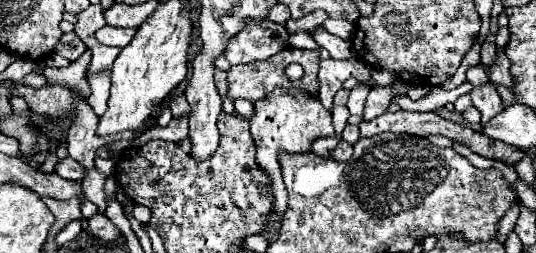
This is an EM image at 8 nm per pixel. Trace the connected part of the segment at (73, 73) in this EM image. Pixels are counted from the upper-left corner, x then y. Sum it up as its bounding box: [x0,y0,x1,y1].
[45,50,91,96]

